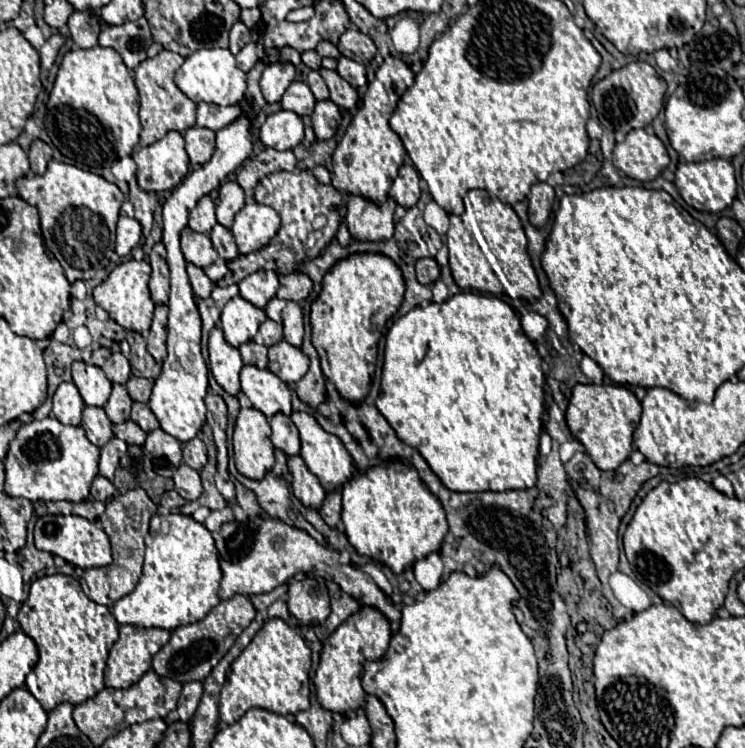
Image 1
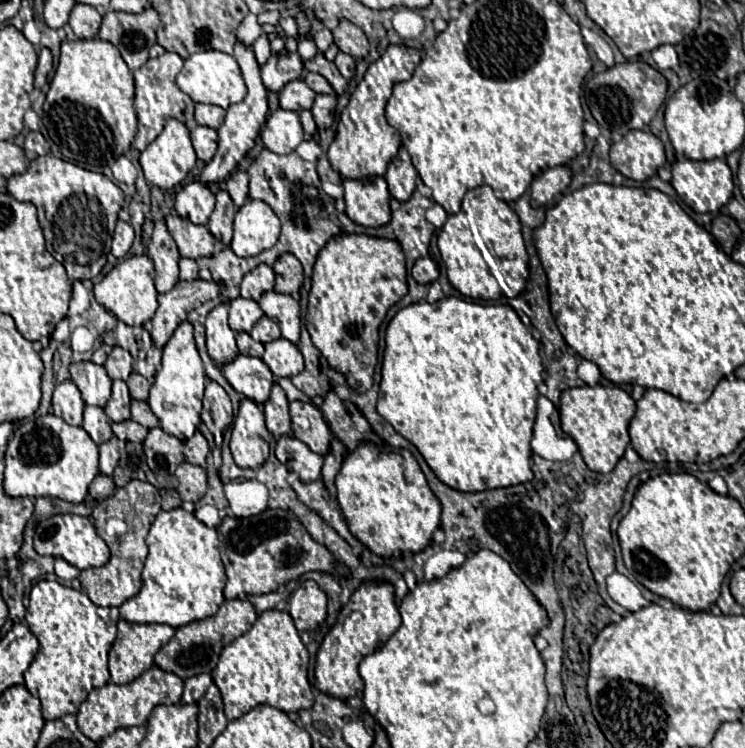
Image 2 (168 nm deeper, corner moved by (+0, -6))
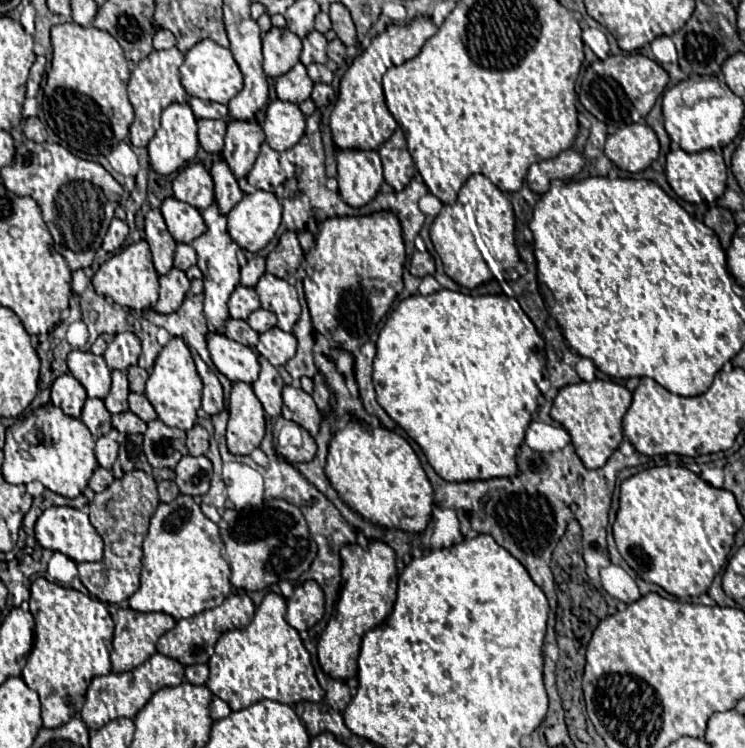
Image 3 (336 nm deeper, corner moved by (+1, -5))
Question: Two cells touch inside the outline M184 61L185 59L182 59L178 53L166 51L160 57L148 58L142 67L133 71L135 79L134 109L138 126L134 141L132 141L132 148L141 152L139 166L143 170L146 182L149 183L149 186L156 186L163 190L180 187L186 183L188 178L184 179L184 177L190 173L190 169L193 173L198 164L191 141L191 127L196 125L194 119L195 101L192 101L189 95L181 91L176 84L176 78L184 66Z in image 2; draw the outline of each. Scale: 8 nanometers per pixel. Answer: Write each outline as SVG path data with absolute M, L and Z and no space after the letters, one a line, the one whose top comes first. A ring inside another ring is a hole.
M166 51L160 57L148 58L148 61L133 71L135 79L134 109L138 121L137 133L132 141L132 148L138 152L144 151L152 140L164 130L164 124L168 119L178 119L187 126L195 126L194 110L195 101L190 99L184 91L178 88L176 78L185 59L182 59L178 53Z
M173 118L166 121L164 130L139 155L139 166L143 170L146 182L149 186L156 186L163 190L180 187L186 183L188 178L184 179L184 177L190 173L190 169L193 173L197 164L197 156L191 141L191 127Z

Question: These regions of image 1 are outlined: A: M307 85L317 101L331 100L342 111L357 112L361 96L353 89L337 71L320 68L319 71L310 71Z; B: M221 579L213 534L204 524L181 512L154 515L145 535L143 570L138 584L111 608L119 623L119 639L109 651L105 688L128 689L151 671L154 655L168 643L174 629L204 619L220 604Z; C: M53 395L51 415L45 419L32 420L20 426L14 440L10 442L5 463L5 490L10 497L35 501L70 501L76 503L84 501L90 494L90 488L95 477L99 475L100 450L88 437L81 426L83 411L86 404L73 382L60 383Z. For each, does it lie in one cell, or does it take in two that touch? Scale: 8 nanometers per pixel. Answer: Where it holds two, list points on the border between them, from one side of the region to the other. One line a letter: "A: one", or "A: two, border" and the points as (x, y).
A: two, border (319, 71), (327, 87), (330, 99)
B: two, border (119, 626), (122, 624), (133, 624), (144, 628), (163, 628), (170, 632)
C: two, border (51, 415), (63, 424), (80, 426)

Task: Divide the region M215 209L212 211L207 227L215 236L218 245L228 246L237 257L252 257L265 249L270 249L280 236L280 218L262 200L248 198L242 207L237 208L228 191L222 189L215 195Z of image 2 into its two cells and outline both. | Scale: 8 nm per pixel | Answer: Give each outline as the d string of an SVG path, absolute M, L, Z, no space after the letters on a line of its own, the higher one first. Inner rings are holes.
M225 189L218 191L215 198L215 209L209 217L207 227L215 236L218 245L224 247L230 246L233 237L233 221L237 207Z
M248 198L237 208L233 237L228 246L237 257L252 257L270 249L280 236L280 218L262 200Z

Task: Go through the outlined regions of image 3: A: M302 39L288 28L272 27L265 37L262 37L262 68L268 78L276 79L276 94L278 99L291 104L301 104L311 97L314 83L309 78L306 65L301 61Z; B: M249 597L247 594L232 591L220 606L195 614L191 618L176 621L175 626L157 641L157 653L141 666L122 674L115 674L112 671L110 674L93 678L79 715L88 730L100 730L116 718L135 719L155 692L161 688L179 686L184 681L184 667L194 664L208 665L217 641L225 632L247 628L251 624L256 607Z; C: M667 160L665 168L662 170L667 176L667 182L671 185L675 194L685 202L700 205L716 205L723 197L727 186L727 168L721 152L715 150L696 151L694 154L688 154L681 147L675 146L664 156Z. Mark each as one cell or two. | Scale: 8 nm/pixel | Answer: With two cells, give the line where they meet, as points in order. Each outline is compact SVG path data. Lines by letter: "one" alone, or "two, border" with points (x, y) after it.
A: two, border (300, 59), (285, 73), (275, 78)
B: two, border (157, 652), (176, 659), (184, 666)
C: one

